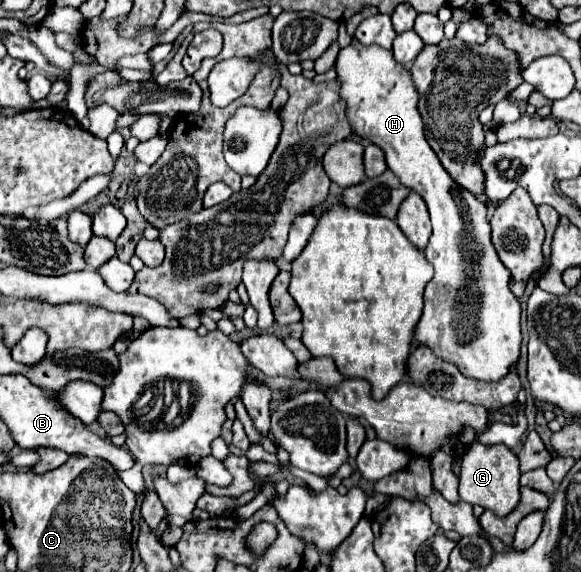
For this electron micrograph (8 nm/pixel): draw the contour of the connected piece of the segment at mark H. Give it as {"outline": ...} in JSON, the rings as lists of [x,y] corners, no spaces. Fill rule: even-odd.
{"outline":[[[353,39],[351,45],[339,51],[337,61],[335,61],[335,71],[337,71],[337,81],[341,87],[341,97],[347,103],[347,119],[349,119],[349,125],[353,127],[353,133],[383,149],[387,167],[399,177],[399,181],[405,187],[413,189],[425,199],[427,209],[431,213],[433,235],[429,239],[429,245],[425,247],[425,257],[435,267],[435,277],[425,287],[425,295],[423,295],[425,307],[423,307],[421,321],[417,323],[417,329],[415,329],[415,343],[429,345],[433,353],[437,353],[437,357],[449,363],[455,363],[461,369],[461,373],[465,373],[467,377],[481,379],[481,381],[497,381],[505,377],[509,367],[515,365],[519,359],[521,307],[519,307],[517,297],[511,293],[509,288],[510,272],[505,265],[501,265],[489,241],[487,207],[479,203],[473,193],[469,193],[467,189],[461,189],[461,185],[451,179],[451,175],[445,171],[435,151],[429,147],[425,139],[423,121],[417,109],[419,95],[411,81],[411,73],[407,67],[397,65],[391,51],[381,49],[379,45],[363,45],[357,39]],[[467,243],[473,245],[471,253],[467,251]],[[463,293],[477,295],[477,303],[473,303],[473,319],[471,319],[473,331],[467,331],[467,325],[463,323],[463,315],[457,309],[457,305],[461,303],[459,295]]]}

